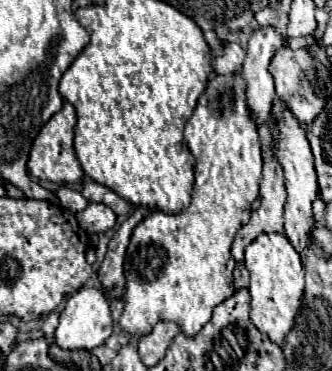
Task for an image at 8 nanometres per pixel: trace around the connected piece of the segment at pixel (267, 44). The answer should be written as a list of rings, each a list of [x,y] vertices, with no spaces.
[[[273,27],[259,29],[249,39],[249,49],[241,69],[241,77],[247,83],[247,89],[245,89],[247,103],[257,127],[267,123],[273,99],[277,97],[273,87],[273,77],[269,73],[269,63],[281,45],[283,41]]]

